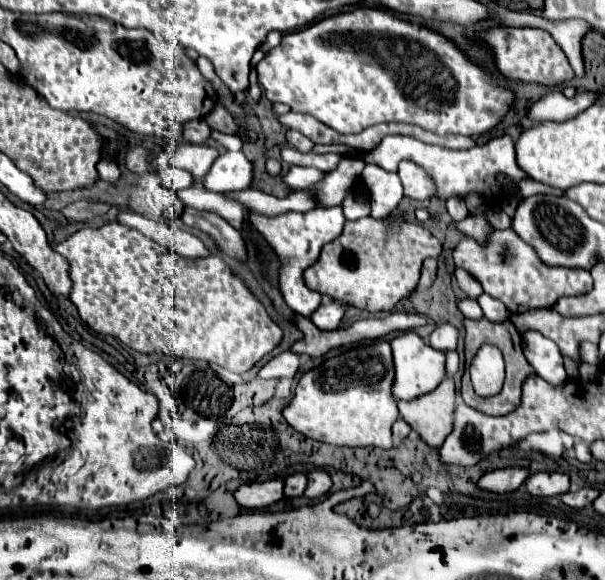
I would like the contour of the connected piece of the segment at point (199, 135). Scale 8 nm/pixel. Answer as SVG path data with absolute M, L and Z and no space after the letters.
M204 119L184 123L184 139L186 141L208 141L208 137L210 137L210 127Z

